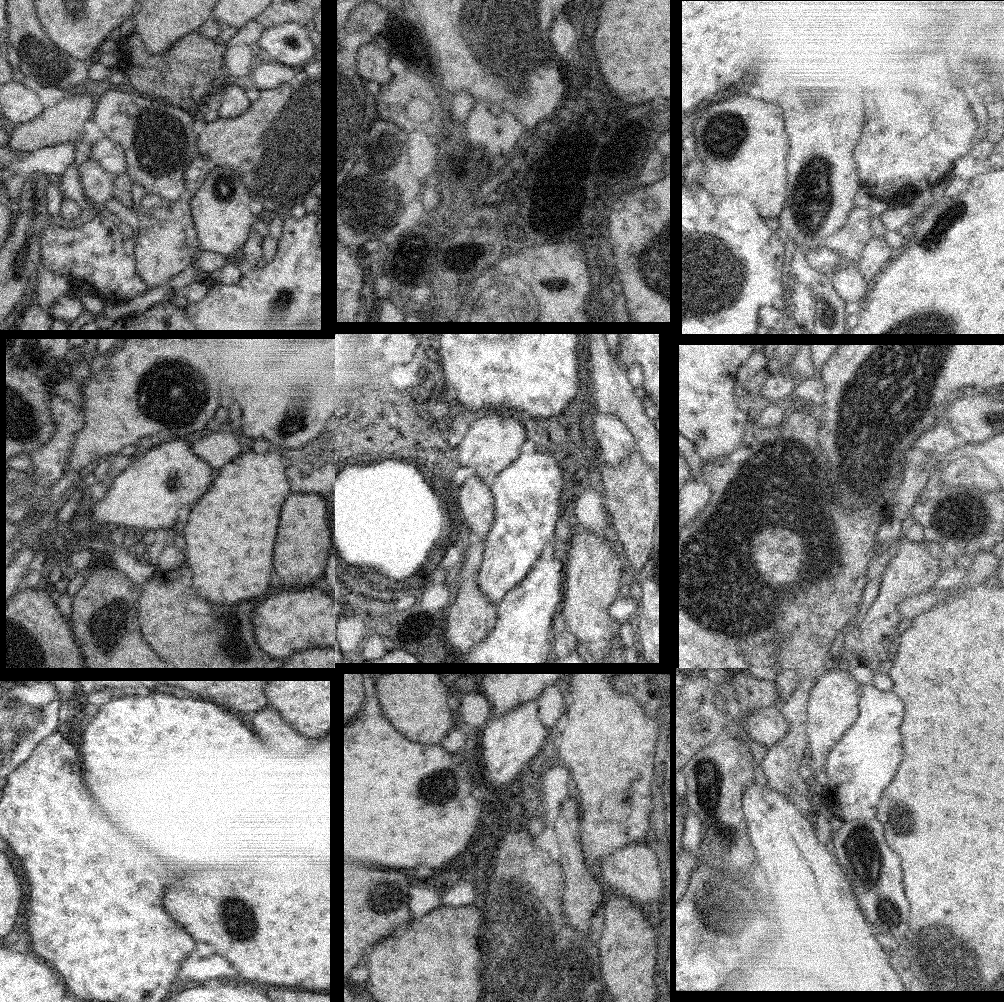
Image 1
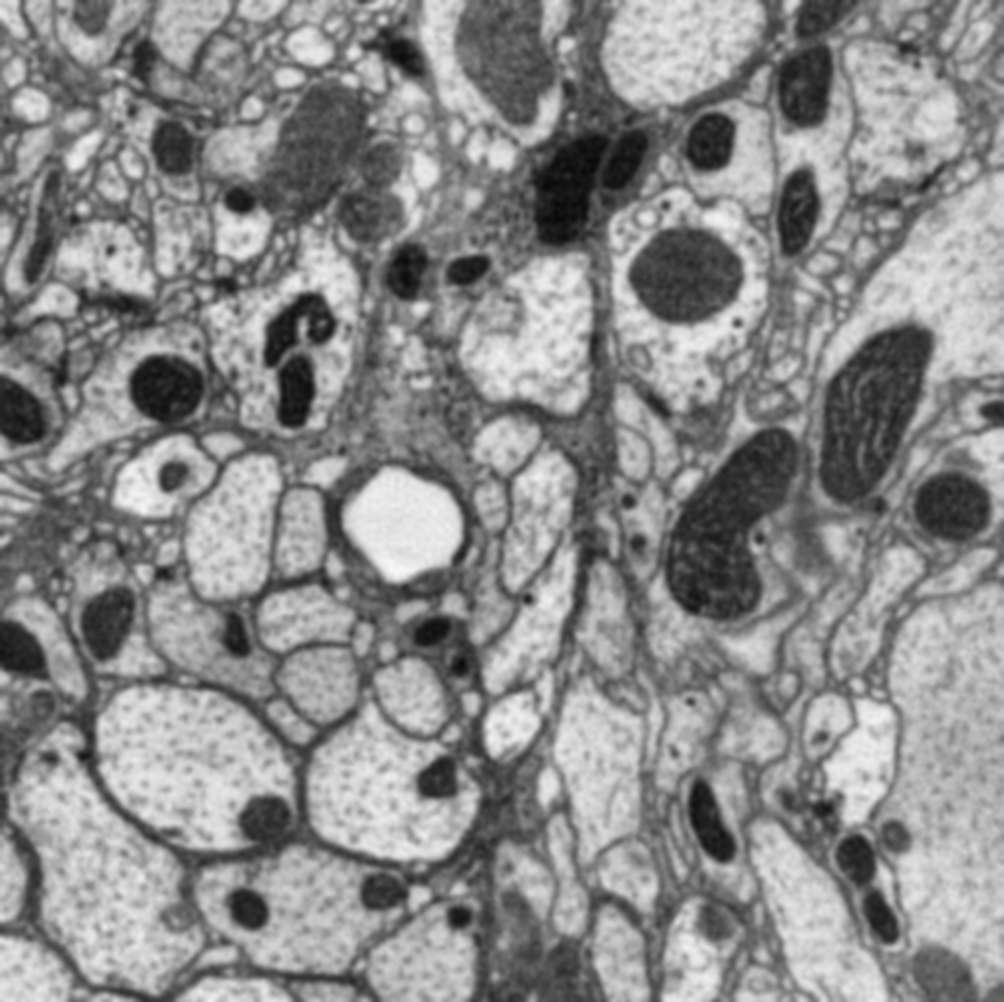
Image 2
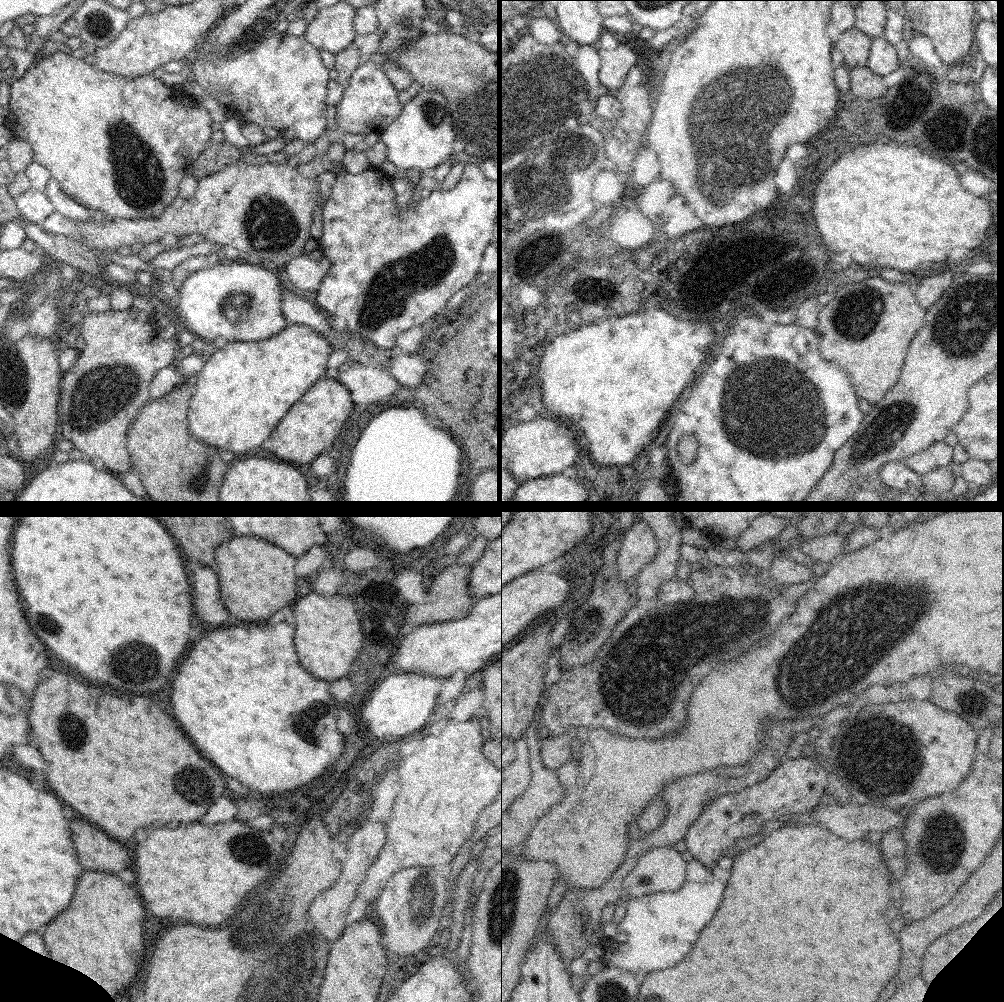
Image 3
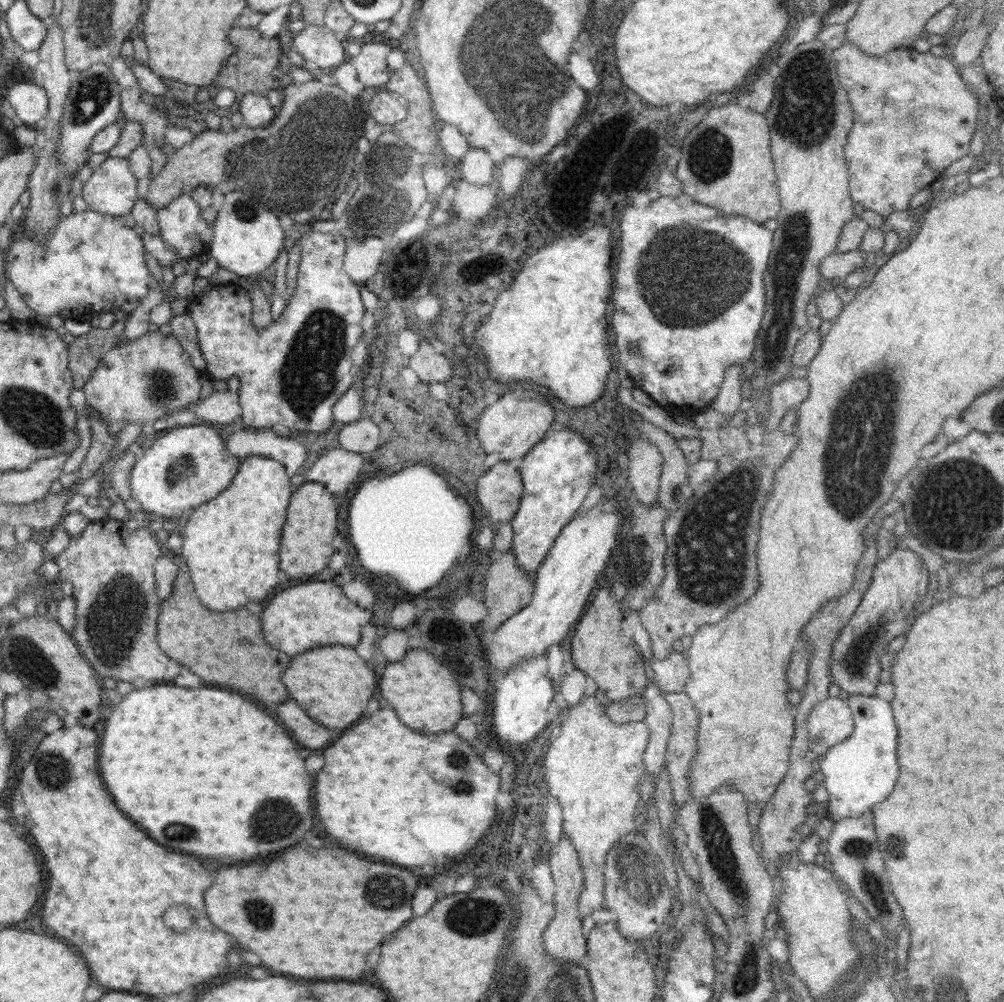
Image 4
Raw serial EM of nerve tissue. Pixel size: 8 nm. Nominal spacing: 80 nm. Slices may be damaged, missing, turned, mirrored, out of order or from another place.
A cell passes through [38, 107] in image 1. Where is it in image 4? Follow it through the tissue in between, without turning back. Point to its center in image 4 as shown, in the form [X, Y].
[30, 102]

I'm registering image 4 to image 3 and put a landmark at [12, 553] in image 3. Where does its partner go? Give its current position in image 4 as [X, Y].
[107, 792]

